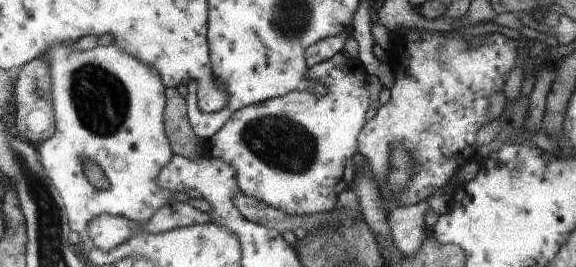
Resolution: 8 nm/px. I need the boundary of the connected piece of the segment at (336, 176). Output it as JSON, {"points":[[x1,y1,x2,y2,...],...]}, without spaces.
{"points":[[341,51,327,61,307,69,306,75,326,87,324,94,295,90,237,112,231,121,211,139,203,141,209,155,226,159,238,171,243,192,264,201,273,209,292,216,312,216,336,209,338,193,352,188,352,157,357,153,357,136,367,122,370,99,368,73,363,64]]}

